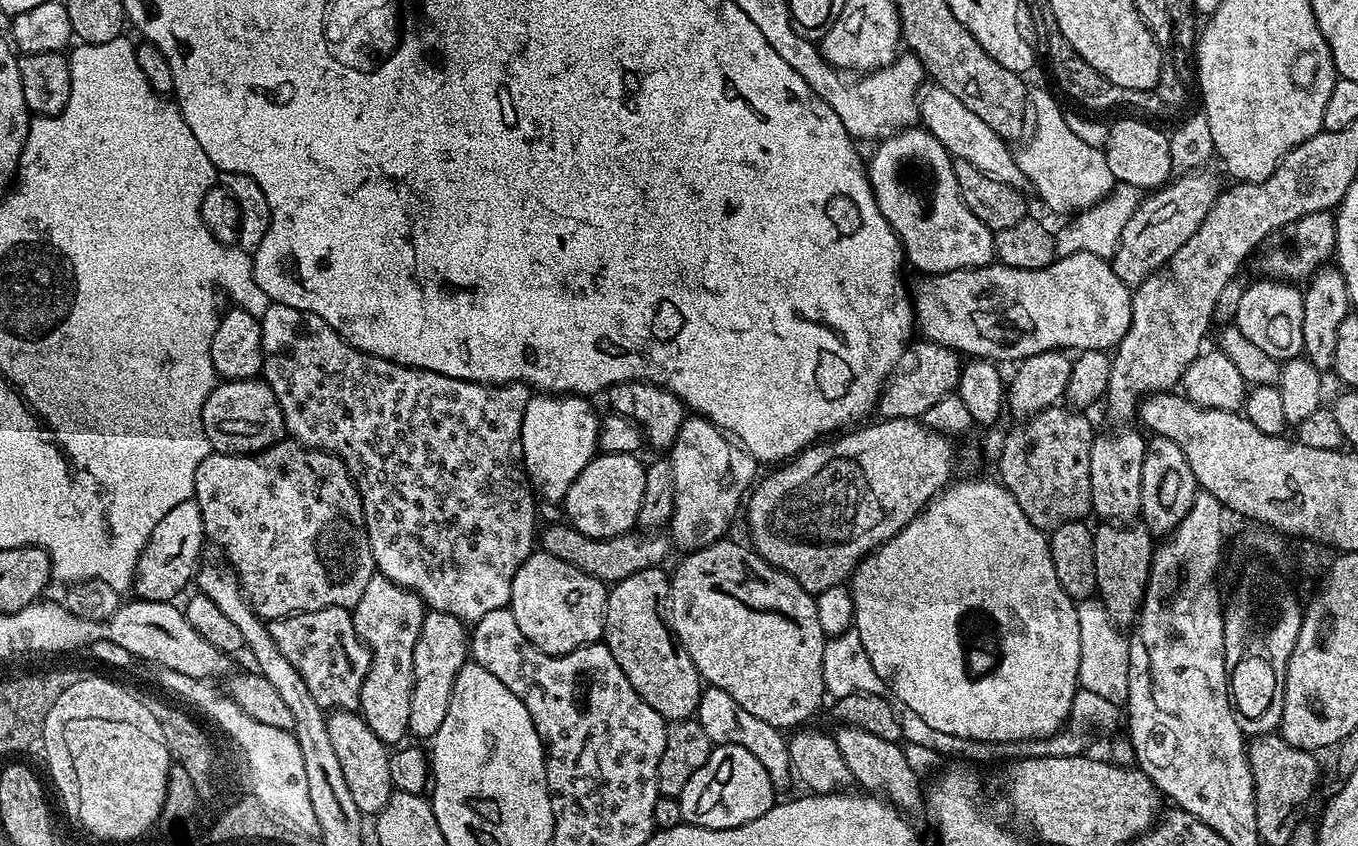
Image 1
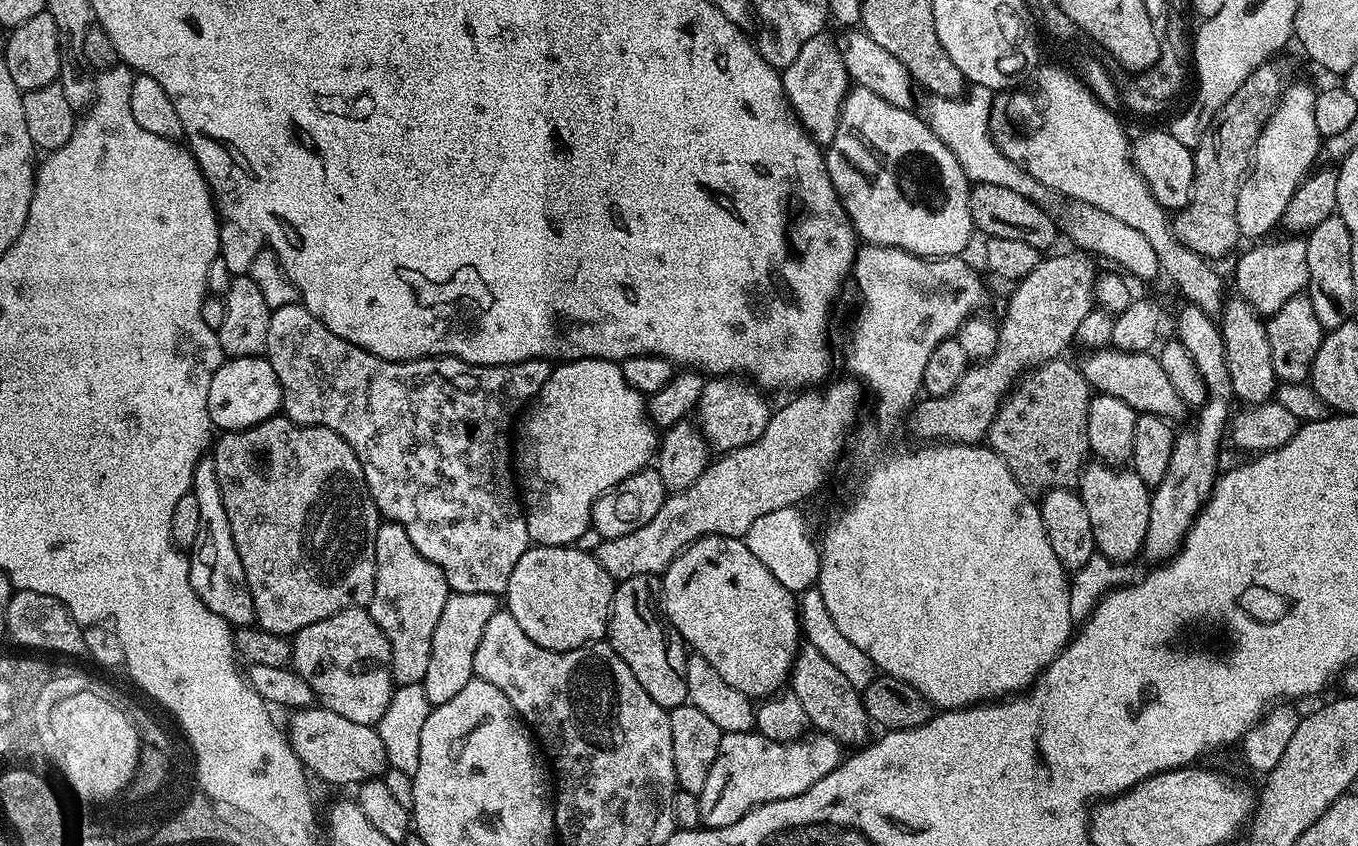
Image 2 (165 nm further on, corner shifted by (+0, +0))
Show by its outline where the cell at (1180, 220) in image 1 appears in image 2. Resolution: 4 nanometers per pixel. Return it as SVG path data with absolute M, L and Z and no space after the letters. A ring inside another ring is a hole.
M1276 62L1260 64L1250 73L1246 82L1242 82L1242 86L1238 86L1238 90L1234 90L1234 94L1226 102L1226 106L1222 106L1222 110L1218 110L1218 114L1212 119L1212 125L1202 134L1202 142L1198 142L1198 146L1194 150L1196 177L1192 183L1192 200L1185 208L1179 209L1175 213L1172 221L1176 237L1190 250L1194 250L1212 262L1216 262L1219 256L1224 256L1227 252L1235 253L1237 251L1236 243L1241 243L1242 240L1236 217L1240 186L1244 183L1244 177L1252 163L1252 153L1256 150L1260 132L1264 129L1264 124L1270 118L1272 111L1279 104L1286 87L1283 70L1272 63Z

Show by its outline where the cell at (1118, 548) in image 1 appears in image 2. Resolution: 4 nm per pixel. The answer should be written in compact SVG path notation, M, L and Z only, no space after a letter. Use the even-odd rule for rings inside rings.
M1088 462L1078 481L1082 506L1086 506L1090 526L1094 526L1097 553L1117 562L1129 562L1143 553L1146 526L1150 526L1149 485L1144 484L1136 472L1124 470L1103 462Z

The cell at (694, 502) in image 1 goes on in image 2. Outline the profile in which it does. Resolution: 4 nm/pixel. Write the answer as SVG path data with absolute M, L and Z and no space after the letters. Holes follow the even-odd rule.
M736 374L705 379L698 405L698 423L709 449L720 454L733 452L762 438L762 430L766 430L766 422L770 422L773 414L763 395L767 396L755 383Z

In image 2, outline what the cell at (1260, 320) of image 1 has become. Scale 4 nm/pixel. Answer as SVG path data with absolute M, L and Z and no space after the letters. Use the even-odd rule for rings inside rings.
M1296 234L1285 235L1285 240L1265 239L1251 245L1249 252L1241 251L1236 260L1236 288L1239 299L1245 300L1261 317L1273 316L1290 298L1301 295L1308 286L1306 239Z

